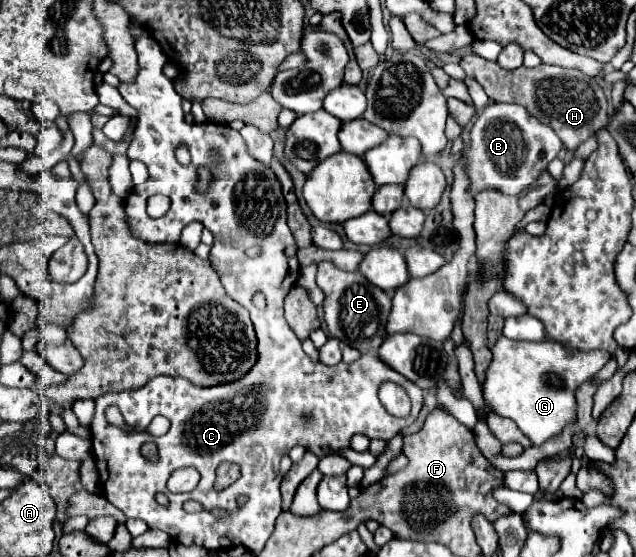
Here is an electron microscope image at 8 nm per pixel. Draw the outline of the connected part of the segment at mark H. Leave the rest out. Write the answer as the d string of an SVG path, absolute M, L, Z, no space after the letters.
M471 53L461 57L459 65L465 69L469 77L475 77L483 85L489 99L497 103L525 105L537 119L551 125L569 151L575 151L583 141L587 141L593 133L607 127L609 123L607 99L601 85L597 83L597 79L591 79L577 69L541 63L537 67L523 65L513 71L506 71L497 61L489 61Z

